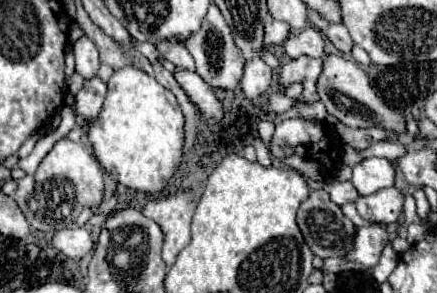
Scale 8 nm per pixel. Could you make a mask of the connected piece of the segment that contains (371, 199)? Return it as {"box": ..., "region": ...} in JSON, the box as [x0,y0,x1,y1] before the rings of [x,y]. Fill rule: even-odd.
{"box":[356,187,404,225],"region":[[[396,187],[376,191],[374,195],[360,195],[356,199],[356,209],[362,219],[372,223],[390,225],[396,223],[404,207],[404,195]]]}

